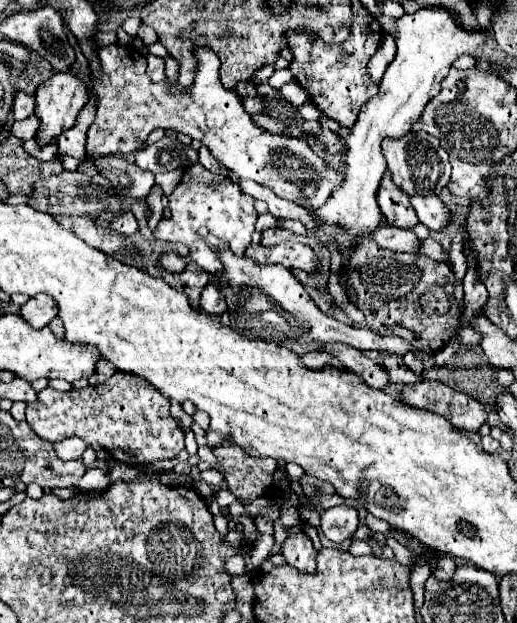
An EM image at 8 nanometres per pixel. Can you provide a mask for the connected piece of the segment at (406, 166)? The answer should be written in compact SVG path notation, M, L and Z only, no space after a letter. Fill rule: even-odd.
M407 134L401 140L383 140L383 154L393 182L409 196L435 196L449 184L451 164L439 140L429 134Z

